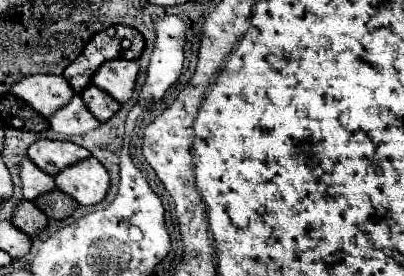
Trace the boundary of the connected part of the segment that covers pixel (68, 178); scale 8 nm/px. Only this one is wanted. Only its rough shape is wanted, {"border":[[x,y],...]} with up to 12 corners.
{"border":[[94,156],[64,168],[58,190],[82,206],[102,202],[110,176]]}

